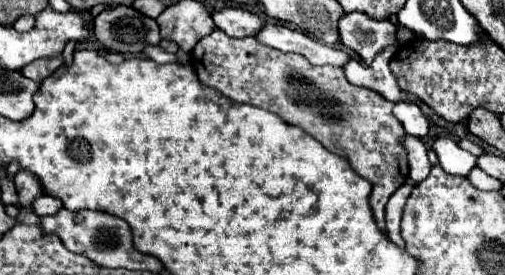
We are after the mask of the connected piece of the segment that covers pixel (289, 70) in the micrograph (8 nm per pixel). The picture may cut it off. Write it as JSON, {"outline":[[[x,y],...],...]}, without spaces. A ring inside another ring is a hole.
{"outline":[[[218,28],[194,46],[190,64],[202,84],[216,88],[234,102],[246,102],[278,114],[288,124],[314,136],[326,150],[346,158],[354,172],[372,184],[370,208],[378,228],[386,232],[384,206],[408,178],[406,150],[400,142],[404,128],[392,114],[394,104],[390,100],[374,90],[348,84],[338,66],[312,66],[300,54],[268,48],[252,36],[230,38]]]}

